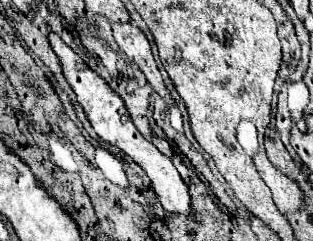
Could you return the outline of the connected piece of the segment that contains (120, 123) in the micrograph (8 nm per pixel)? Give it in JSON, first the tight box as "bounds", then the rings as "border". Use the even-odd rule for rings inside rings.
{"bounds":[49,34,191,216],"border":[[[49,34],[49,42],[51,42],[51,48],[55,50],[55,54],[59,56],[61,66],[63,66],[63,74],[65,74],[67,82],[71,84],[71,88],[73,88],[73,92],[77,96],[77,102],[85,110],[85,114],[87,114],[93,130],[97,132],[97,136],[101,140],[117,146],[127,156],[131,156],[147,172],[147,176],[149,176],[149,180],[151,180],[151,184],[153,184],[153,188],[157,192],[157,198],[159,198],[161,206],[169,214],[191,216],[191,194],[189,194],[187,184],[183,182],[183,178],[179,176],[179,172],[171,164],[171,160],[167,156],[163,156],[149,140],[145,140],[141,136],[141,132],[135,128],[135,124],[127,116],[129,112],[127,112],[125,102],[121,100],[121,96],[101,76],[97,76],[67,44],[63,44],[63,40],[57,34]]]}

